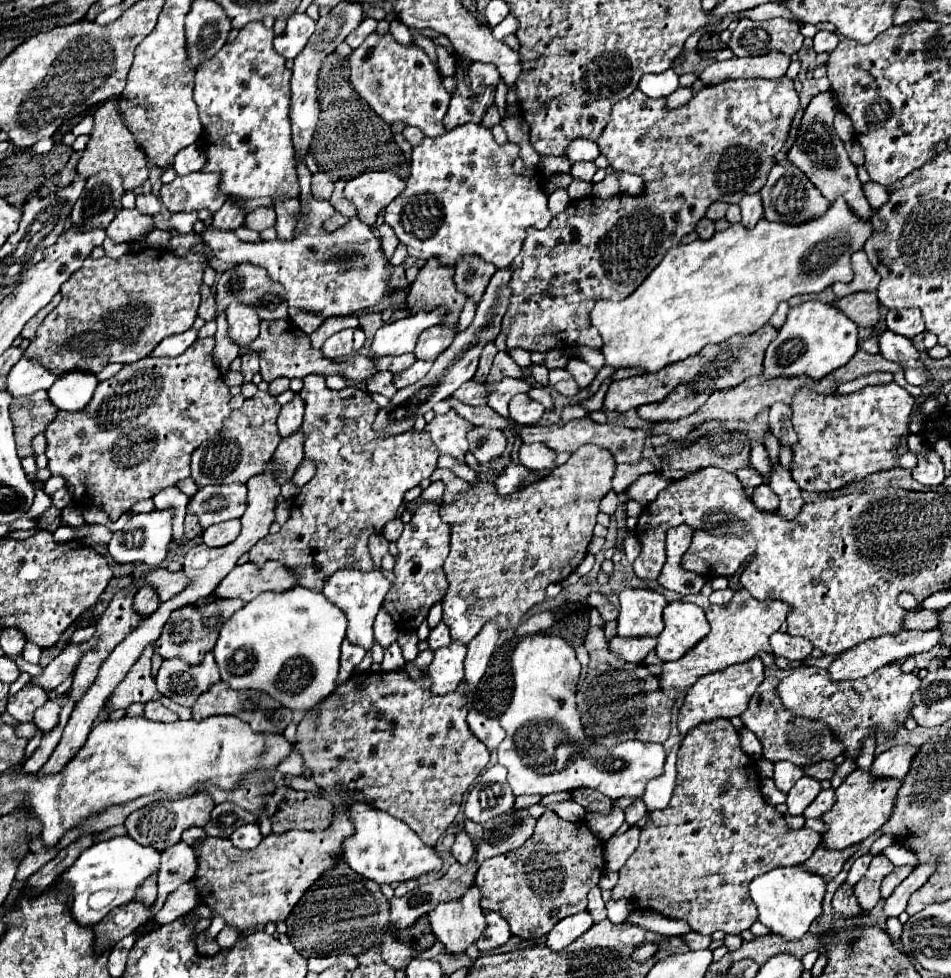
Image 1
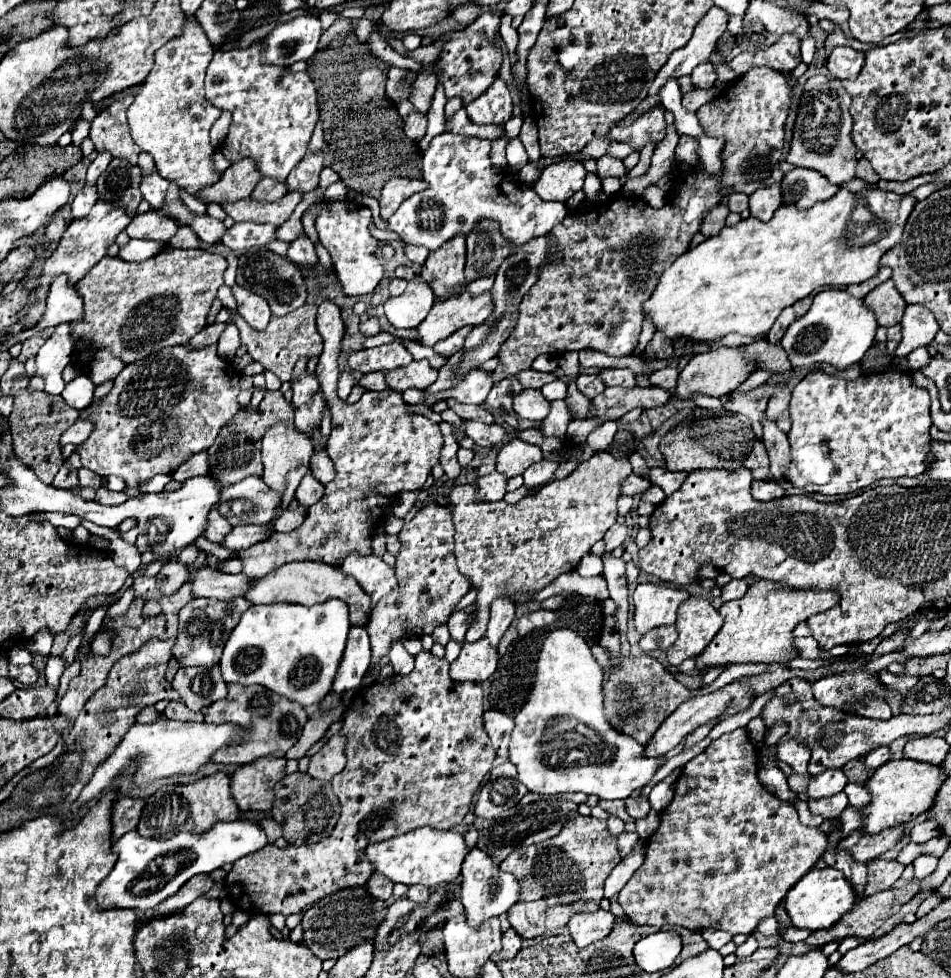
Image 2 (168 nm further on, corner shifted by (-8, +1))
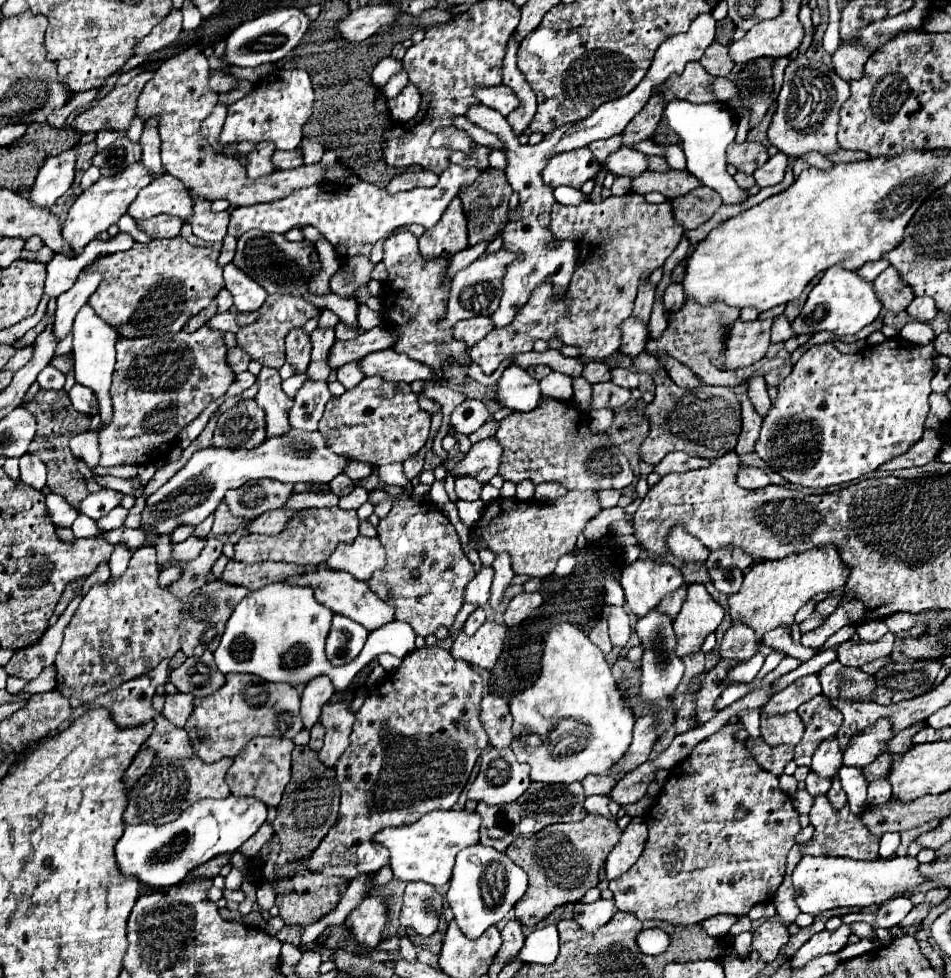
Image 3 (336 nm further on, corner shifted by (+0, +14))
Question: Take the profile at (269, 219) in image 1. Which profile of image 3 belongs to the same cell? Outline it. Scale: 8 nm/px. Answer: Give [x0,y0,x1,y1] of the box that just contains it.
[138,48,352,206]

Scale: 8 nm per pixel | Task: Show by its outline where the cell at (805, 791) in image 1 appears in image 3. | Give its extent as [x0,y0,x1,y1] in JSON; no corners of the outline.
[810,736,842,778]

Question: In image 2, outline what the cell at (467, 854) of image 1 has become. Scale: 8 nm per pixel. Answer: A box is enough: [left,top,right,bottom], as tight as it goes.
[462,847,520,929]

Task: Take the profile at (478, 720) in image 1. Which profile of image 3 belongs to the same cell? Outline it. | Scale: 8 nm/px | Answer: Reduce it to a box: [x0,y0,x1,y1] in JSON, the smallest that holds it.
[480,694,512,748]

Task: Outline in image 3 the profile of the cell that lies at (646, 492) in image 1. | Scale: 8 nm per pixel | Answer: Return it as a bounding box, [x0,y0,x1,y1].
[494,398,634,490]

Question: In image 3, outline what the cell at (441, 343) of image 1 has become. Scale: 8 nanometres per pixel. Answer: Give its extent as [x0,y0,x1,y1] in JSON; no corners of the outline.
[454,316,494,346]

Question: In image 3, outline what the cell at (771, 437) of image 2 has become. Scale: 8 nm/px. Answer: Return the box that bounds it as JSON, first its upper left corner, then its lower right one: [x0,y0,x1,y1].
[748,374,772,416]

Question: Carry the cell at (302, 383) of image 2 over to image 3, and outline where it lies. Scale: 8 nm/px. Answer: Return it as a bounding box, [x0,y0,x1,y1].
[286,328,310,372]

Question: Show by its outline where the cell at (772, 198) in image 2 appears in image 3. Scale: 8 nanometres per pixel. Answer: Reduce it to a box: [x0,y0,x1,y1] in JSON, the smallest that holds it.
[754,152,788,188]

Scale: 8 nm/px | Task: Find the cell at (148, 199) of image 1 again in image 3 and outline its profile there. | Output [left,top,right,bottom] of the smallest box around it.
[140,120,162,176]

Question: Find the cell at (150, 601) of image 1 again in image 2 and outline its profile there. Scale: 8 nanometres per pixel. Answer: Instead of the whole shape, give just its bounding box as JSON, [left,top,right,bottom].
[156,559,190,597]

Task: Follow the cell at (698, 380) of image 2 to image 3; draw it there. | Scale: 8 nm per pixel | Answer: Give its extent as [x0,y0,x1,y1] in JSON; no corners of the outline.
[724,318,774,370]

